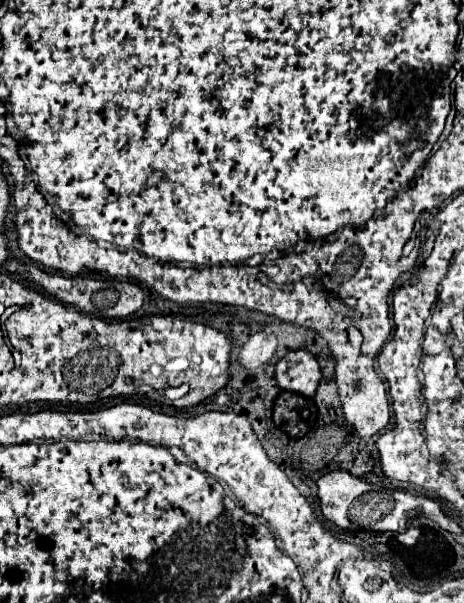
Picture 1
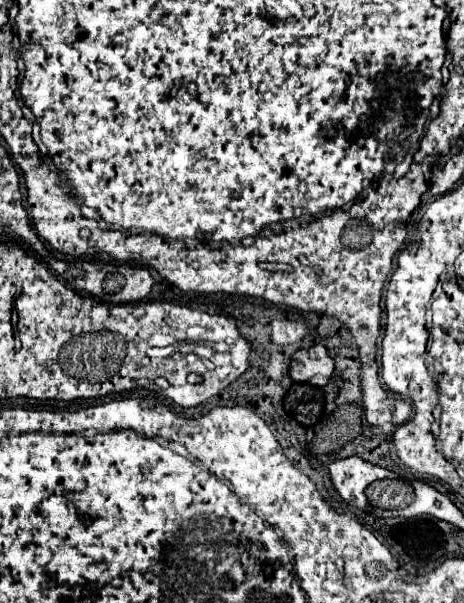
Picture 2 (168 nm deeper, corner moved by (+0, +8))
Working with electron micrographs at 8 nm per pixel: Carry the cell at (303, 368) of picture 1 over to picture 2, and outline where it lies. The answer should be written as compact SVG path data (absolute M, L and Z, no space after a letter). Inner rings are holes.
M323 344L301 348L291 360L291 378L295 382L307 382L313 386L325 386L335 370L333 358Z

